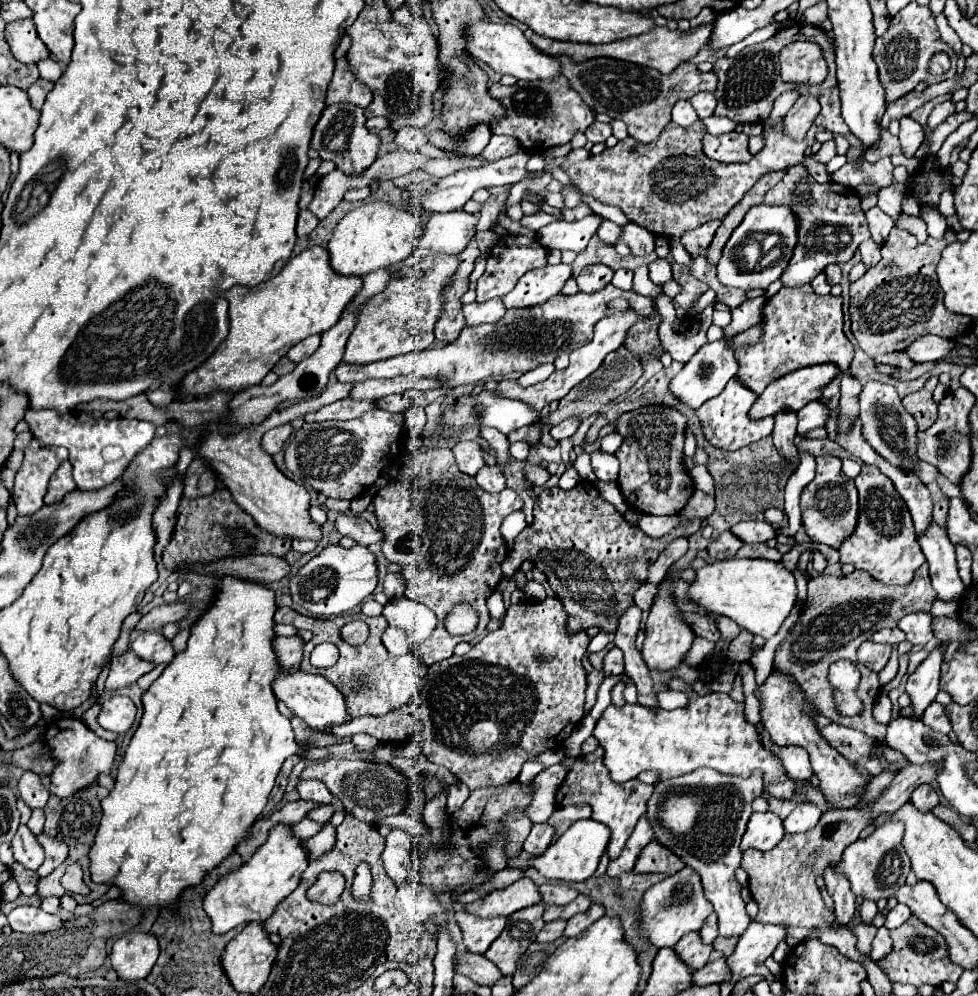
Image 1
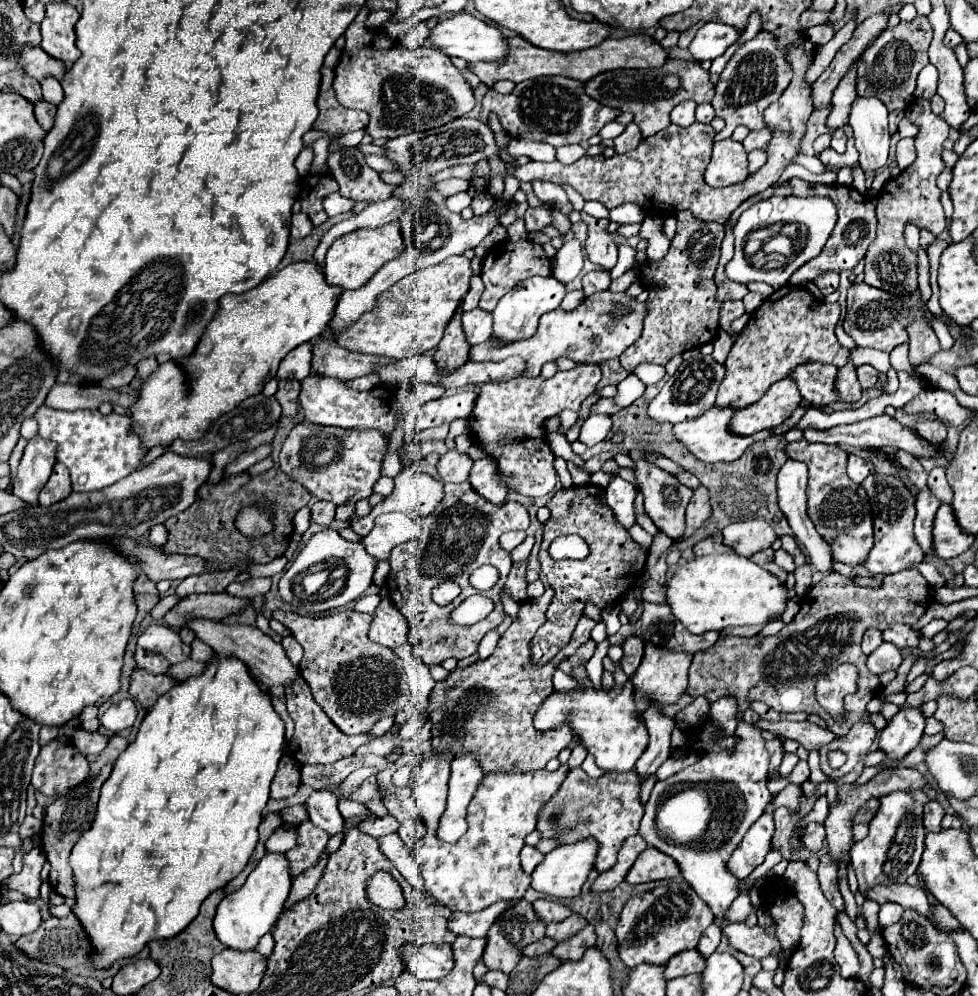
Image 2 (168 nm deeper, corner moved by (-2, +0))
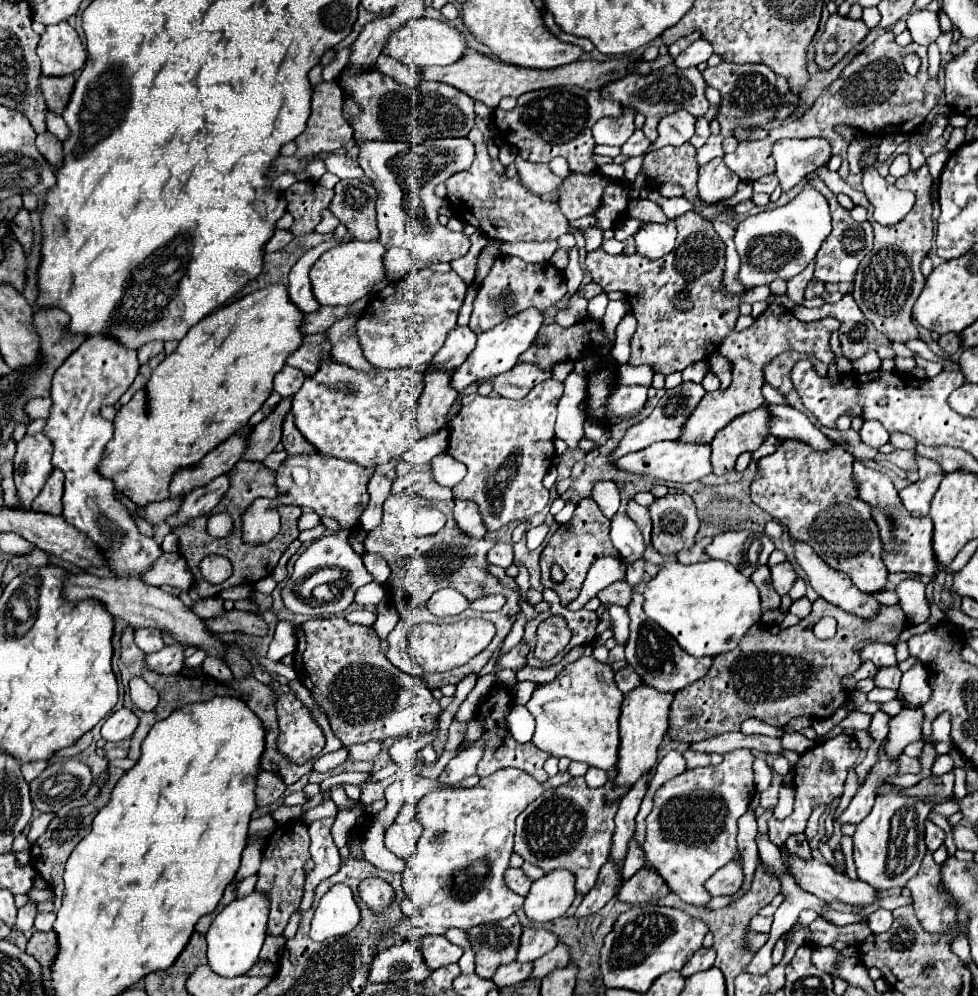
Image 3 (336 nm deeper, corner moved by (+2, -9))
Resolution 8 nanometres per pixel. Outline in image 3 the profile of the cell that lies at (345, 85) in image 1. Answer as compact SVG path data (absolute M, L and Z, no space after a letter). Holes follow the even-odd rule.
M321 81L313 87L313 99L311 99L311 117L307 123L307 129L297 137L297 153L295 157L313 157L321 151L333 151L339 147L347 147L353 141L353 129L343 119L343 91L339 85Z

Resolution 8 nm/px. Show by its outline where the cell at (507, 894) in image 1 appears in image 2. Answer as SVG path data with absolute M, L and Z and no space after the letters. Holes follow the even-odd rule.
M497 902L481 912L473 914L463 914L463 912L453 912L447 920L447 930L453 932L455 936L469 936L469 938L483 938L489 930L489 926L495 922L495 918L505 912L509 906L515 902Z

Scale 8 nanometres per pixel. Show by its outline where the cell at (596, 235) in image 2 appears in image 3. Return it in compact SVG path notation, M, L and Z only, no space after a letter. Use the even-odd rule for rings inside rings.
M689 211L675 219L677 227L677 241L681 241L671 253L657 261L649 261L633 255L607 255L603 249L589 251L585 257L585 269L591 273L593 281L603 287L603 291L625 291L627 301L631 303L633 315L637 319L637 331L631 339L631 359L629 365L649 365L653 371L669 375L673 371L683 371L687 365L709 359L713 351L719 349L721 341L727 333L733 331L737 317L739 317L739 295L729 295L721 287L723 271L725 271L725 243L715 233L711 221L699 217L697 213Z

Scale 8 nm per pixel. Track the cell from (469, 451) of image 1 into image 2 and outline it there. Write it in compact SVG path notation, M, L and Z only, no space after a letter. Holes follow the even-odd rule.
M449 450L445 456L437 462L437 472L445 482L465 482L469 476L473 460L469 456L463 456L455 450Z

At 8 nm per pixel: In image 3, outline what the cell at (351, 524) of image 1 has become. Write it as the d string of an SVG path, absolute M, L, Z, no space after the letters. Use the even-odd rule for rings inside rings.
M363 553L363 563L365 563L367 571L373 575L373 579L377 583L381 583L381 585L387 583L391 571L389 571L389 565L383 559L383 555L379 555L379 553Z

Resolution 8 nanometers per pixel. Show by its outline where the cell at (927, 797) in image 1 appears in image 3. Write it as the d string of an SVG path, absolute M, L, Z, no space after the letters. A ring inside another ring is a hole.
M927 821L925 823L925 843L927 843L927 849L929 851L939 849L939 845L943 843L943 839L945 839L943 829L939 829L933 821Z

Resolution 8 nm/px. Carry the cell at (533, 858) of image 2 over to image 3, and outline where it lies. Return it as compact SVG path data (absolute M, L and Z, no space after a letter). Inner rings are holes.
M511 867L511 869L507 869L507 873L505 873L505 881L507 881L509 889L513 889L515 893L519 893L519 895L527 895L527 893L529 893L531 879L523 873L521 867L517 867L517 869Z

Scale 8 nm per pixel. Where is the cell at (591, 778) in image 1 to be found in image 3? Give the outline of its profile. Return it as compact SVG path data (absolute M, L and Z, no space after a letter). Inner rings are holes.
M573 777L567 785L547 789L547 793L537 797L517 817L515 853L519 853L533 865L539 865L545 873L549 869L571 869L577 879L577 893L589 893L599 877L599 869L607 863L613 847L613 819L619 809L619 799L611 803L605 799L611 789L615 789L613 777L599 789L587 787L583 783L583 777Z

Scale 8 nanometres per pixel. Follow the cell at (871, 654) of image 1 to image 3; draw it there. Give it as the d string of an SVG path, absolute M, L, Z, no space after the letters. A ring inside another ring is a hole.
M879 667L877 675L873 677L877 687L889 687L889 689L897 689L899 681L901 681L901 671L899 667ZM895 683L895 685L893 685Z

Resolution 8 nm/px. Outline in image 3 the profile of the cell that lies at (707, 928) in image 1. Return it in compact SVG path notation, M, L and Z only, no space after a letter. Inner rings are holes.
M701 947L701 949L687 961L687 965L681 969L681 973L683 973L685 977L691 977L693 973L707 971L709 967L713 967L713 961L715 961L715 949L713 949L713 947Z

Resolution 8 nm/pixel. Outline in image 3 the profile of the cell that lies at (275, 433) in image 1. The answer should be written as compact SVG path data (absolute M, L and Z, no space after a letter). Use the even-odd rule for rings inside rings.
M219 475L209 485L189 493L189 497L183 501L183 507L179 509L179 513L167 521L169 527L171 529L179 527L179 523L187 523L191 517L199 517L199 515L209 513L221 501L227 487L229 487L229 475Z

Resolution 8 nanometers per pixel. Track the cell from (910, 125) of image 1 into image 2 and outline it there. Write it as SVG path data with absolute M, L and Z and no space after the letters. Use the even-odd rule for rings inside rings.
M903 138L897 144L897 166L901 170L911 166L913 160L915 160L915 146L913 146L913 142L915 142L913 138Z

